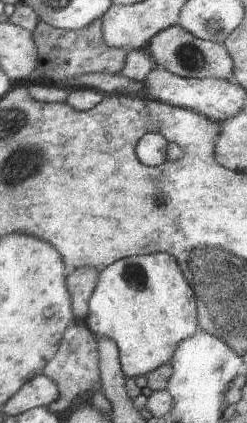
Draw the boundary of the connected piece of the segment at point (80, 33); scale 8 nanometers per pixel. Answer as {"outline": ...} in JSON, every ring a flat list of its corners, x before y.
{"outline":[[101,19,73,31,59,29,39,21,31,35,39,53,38,68,35,69,33,77,41,81,44,78,44,82,58,82,64,86,66,78,76,78,88,73,118,74,124,68,127,59,128,52,124,49,113,49,105,44]]}

